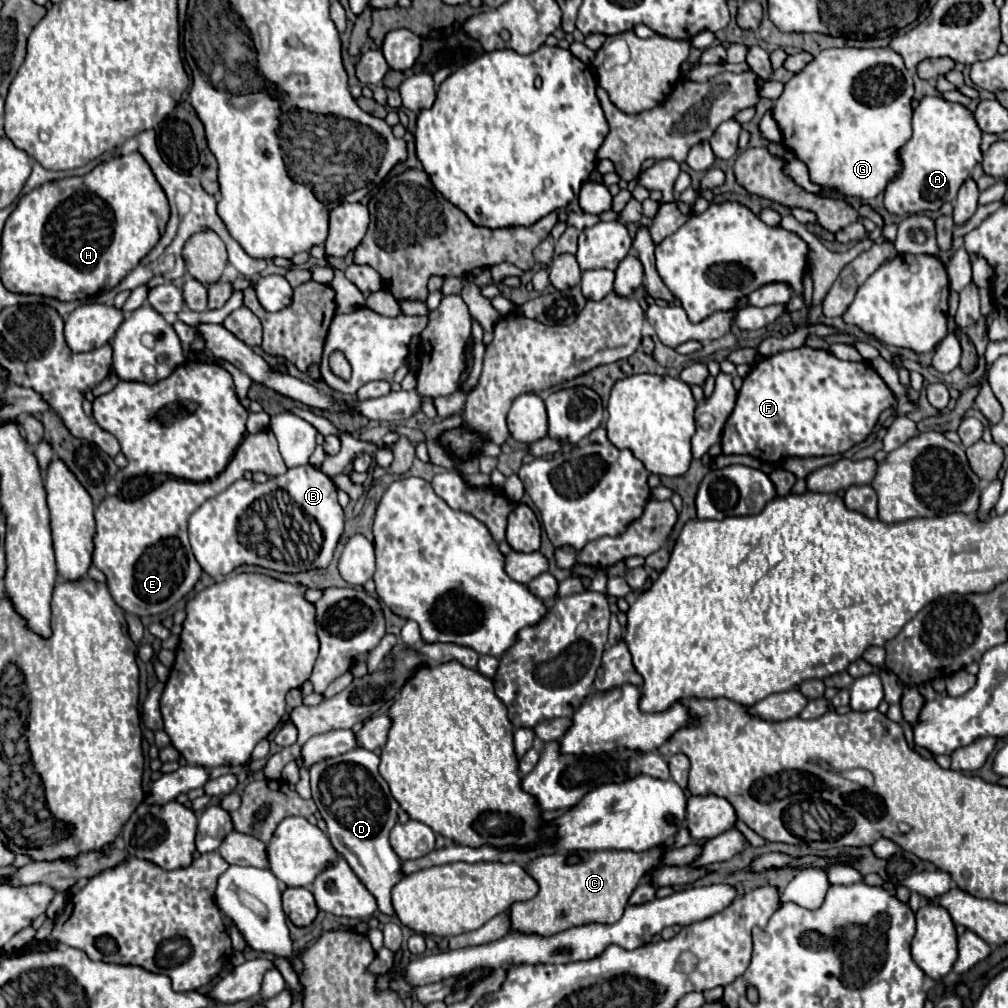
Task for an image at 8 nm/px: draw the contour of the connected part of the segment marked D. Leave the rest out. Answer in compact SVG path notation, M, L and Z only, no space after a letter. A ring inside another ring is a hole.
M352 749L344 755L322 759L310 767L312 799L328 825L328 837L334 849L348 861L358 879L376 897L378 909L394 915L390 903L392 887L402 879L400 857L388 843L390 829L398 823L400 805L392 797L388 783L378 773L380 757L368 749Z

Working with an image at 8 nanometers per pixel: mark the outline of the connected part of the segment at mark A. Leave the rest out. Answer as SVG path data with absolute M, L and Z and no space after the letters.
M924 97L918 107L914 109L912 117L912 137L910 141L900 147L900 173L896 179L888 183L884 189L884 207L894 213L894 215L912 215L920 211L936 211L940 209L946 201L954 201L960 185L970 177L974 165L982 161L982 151L980 151L980 139L982 131L974 119L974 115L960 103L948 103L942 97Z

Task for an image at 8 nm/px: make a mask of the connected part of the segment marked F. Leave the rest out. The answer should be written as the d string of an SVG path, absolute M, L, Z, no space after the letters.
M798 347L764 357L754 365L742 383L736 407L722 431L724 455L752 455L762 463L776 463L790 457L842 455L862 443L878 425L880 415L894 407L894 393L870 363L842 361L830 351Z

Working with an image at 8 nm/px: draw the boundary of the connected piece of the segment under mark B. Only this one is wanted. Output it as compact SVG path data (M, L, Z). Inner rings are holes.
M312 465L288 469L284 475L270 477L266 483L240 479L220 495L208 499L188 519L192 553L198 565L202 567L202 571L206 571L214 579L232 573L240 565L256 565L278 573L302 573L310 569L326 569L334 557L334 551L342 533L344 533L344 511L338 503L338 489L328 475L324 475L320 469ZM266 519L270 519L278 527L278 535L274 535L274 531L266 527Z

